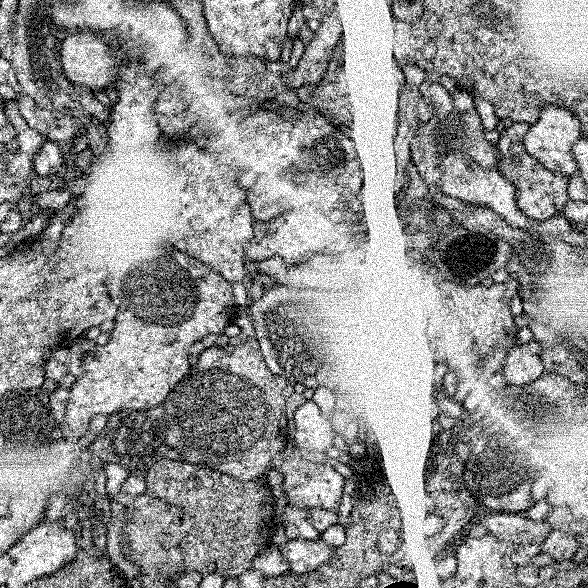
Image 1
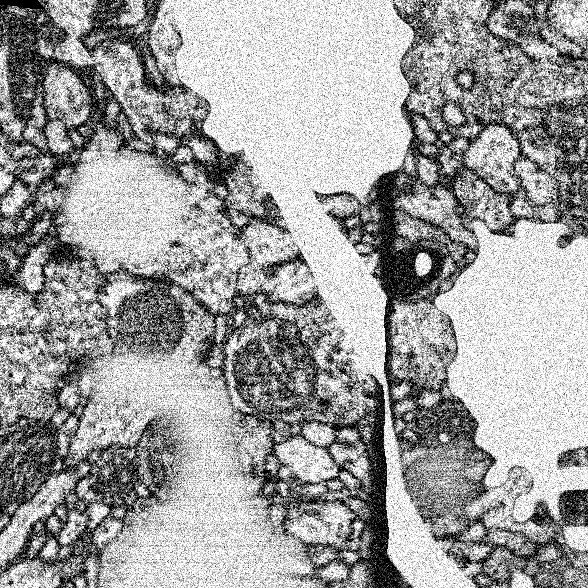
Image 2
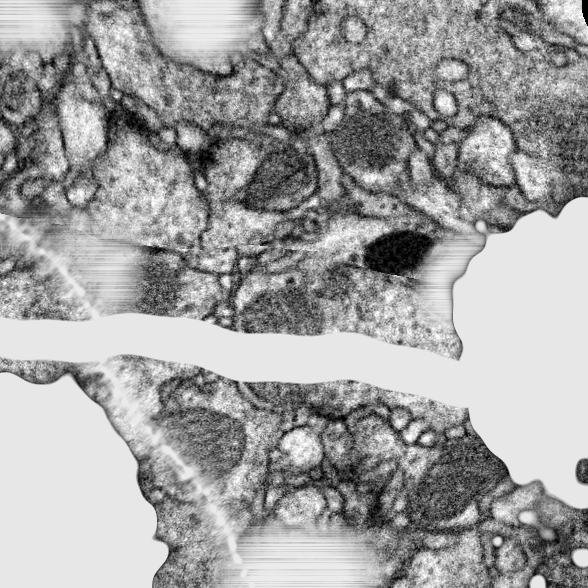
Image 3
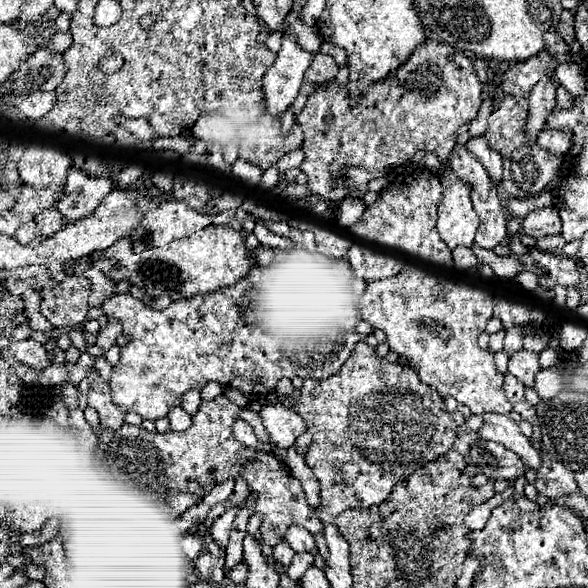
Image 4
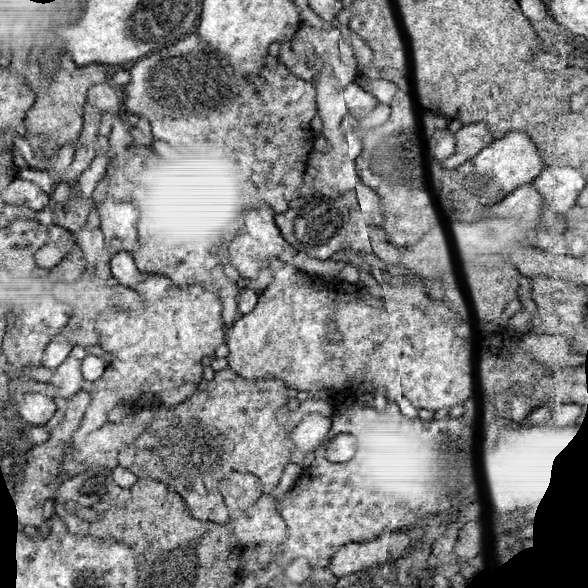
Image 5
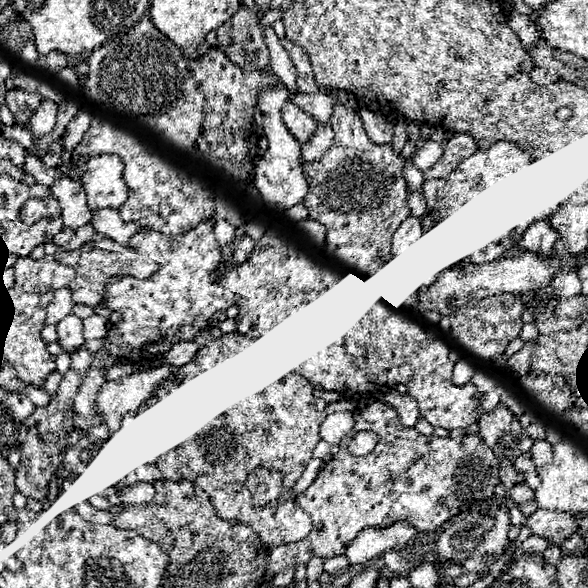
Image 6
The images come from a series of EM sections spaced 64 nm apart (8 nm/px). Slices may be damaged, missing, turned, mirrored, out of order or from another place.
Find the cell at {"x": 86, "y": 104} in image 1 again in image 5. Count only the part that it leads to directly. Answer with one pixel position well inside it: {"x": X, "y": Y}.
{"x": 22, "y": 41}

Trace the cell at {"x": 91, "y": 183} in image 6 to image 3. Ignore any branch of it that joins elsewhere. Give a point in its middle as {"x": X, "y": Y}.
{"x": 85, "y": 128}

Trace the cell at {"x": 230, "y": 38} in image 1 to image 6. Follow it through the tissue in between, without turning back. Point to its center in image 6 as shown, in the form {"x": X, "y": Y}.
{"x": 186, "y": 4}

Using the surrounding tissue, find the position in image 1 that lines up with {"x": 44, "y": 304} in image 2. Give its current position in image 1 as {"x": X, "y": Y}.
{"x": 52, "y": 270}

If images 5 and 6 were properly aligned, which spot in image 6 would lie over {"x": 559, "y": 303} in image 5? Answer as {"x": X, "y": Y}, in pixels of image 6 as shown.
{"x": 560, "y": 341}

